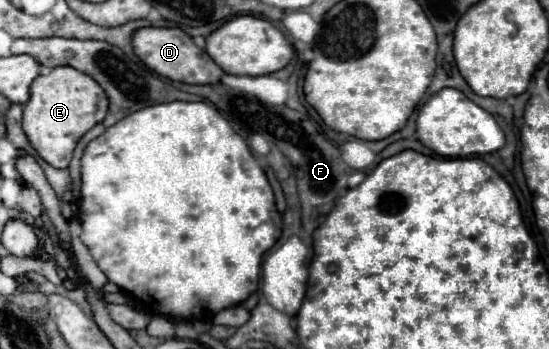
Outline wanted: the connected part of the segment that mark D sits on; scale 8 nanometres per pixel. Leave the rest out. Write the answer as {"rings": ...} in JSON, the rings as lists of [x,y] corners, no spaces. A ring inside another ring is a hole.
{"rings":[[[140,28],[132,36],[132,44],[134,44],[134,52],[148,68],[174,82],[216,84],[224,76],[224,70],[216,66],[216,62],[202,48],[198,48],[194,40],[180,28]]]}

